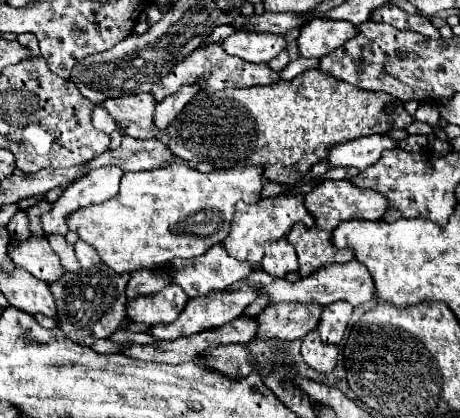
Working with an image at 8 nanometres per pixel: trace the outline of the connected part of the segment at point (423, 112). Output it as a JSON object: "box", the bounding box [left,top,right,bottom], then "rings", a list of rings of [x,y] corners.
{"box":[415,102,441,127],"rings":[[[422,102],[415,113],[415,119],[438,127],[441,116],[434,102]]]}

